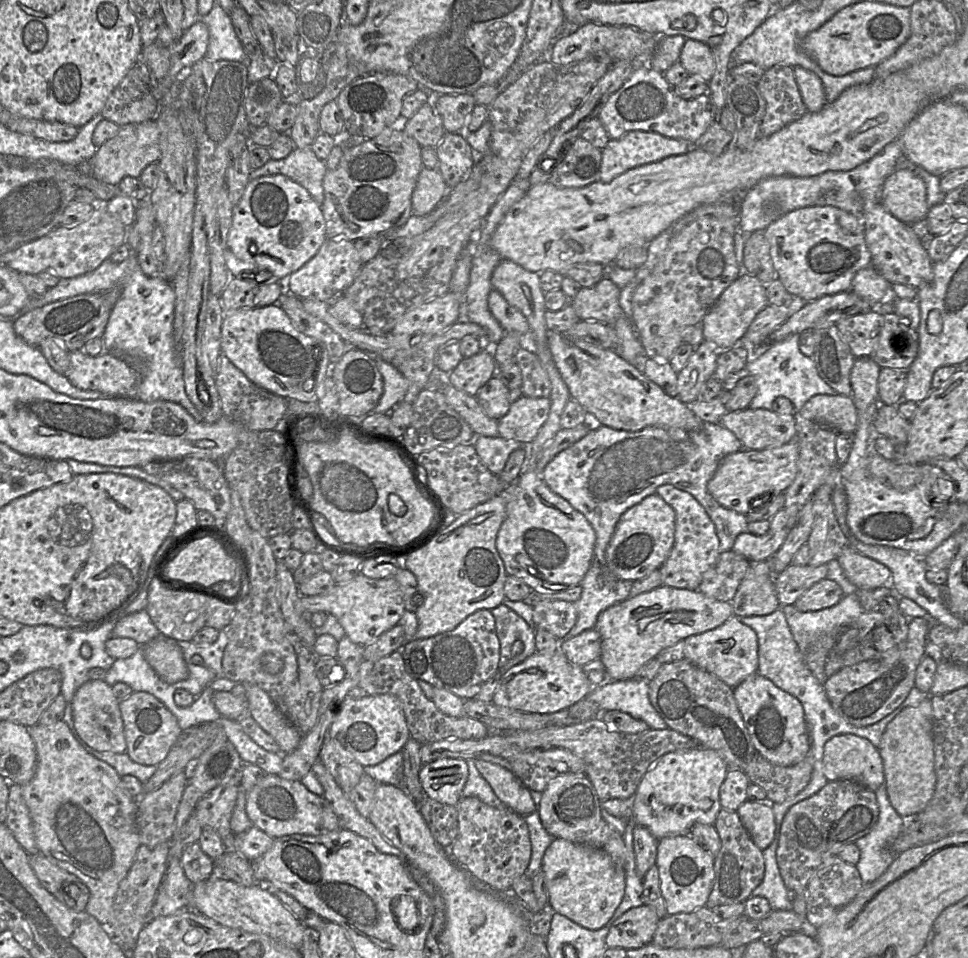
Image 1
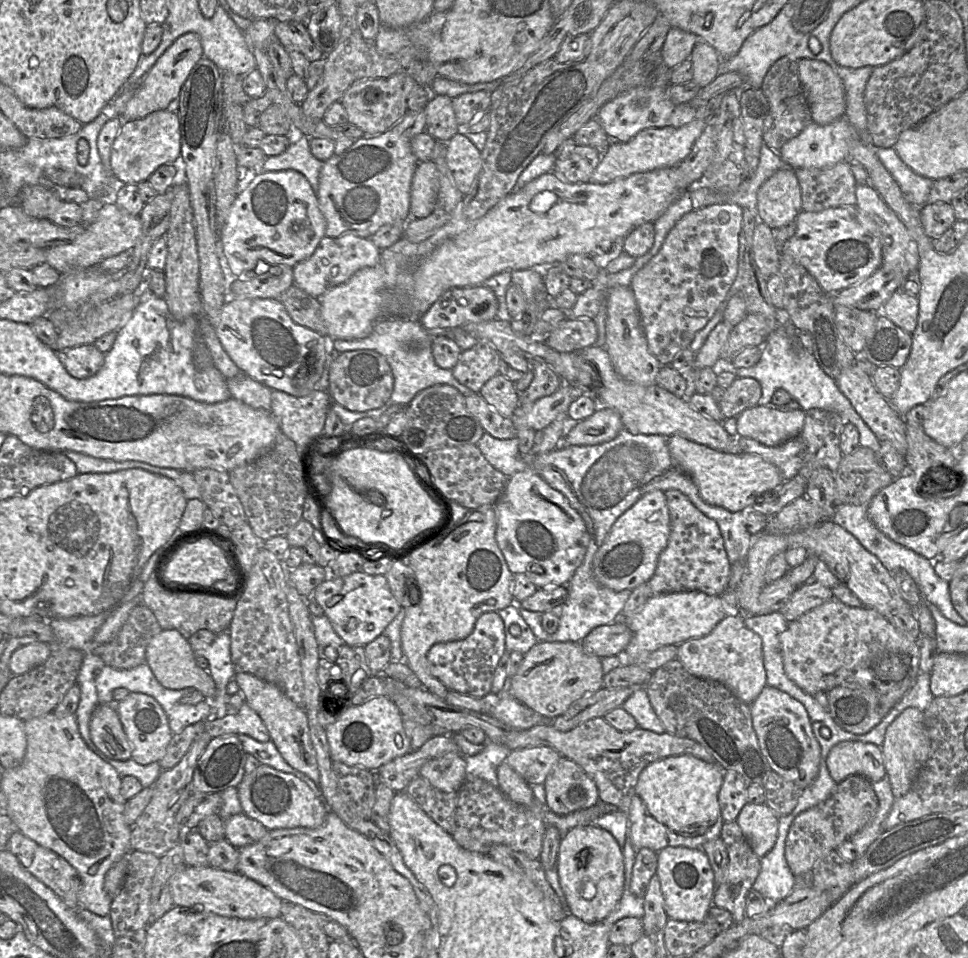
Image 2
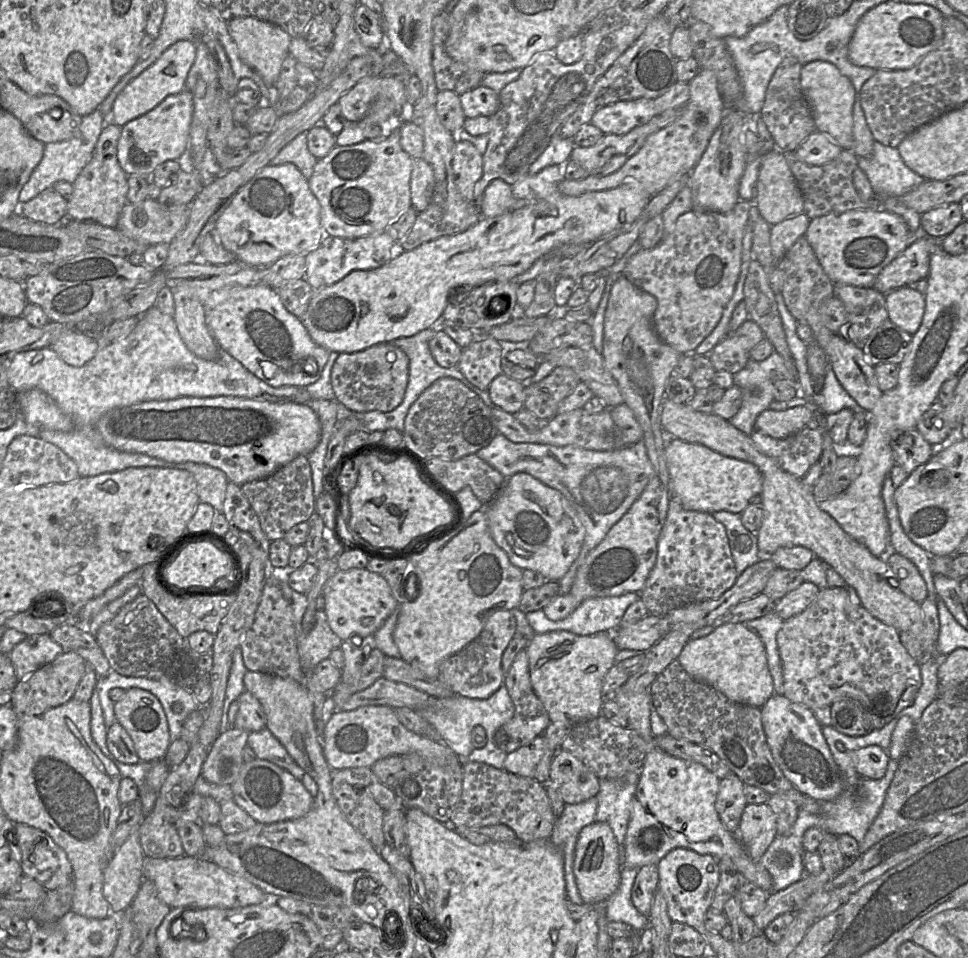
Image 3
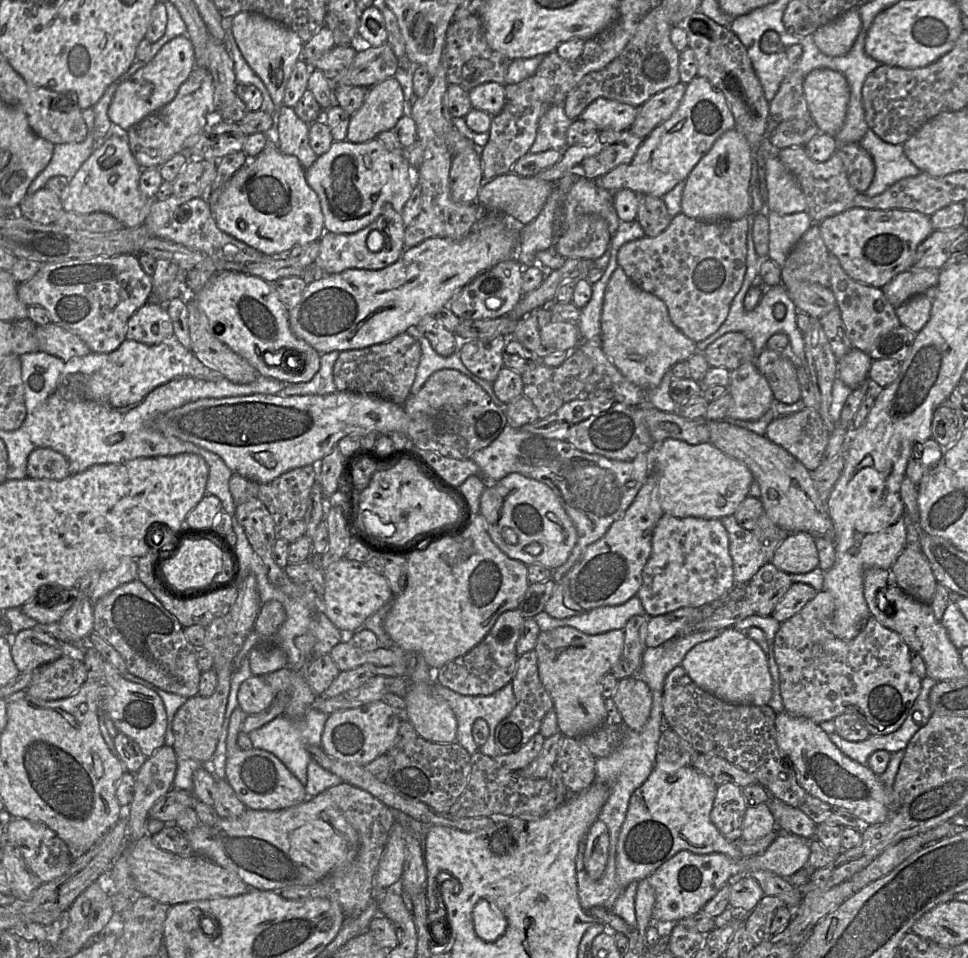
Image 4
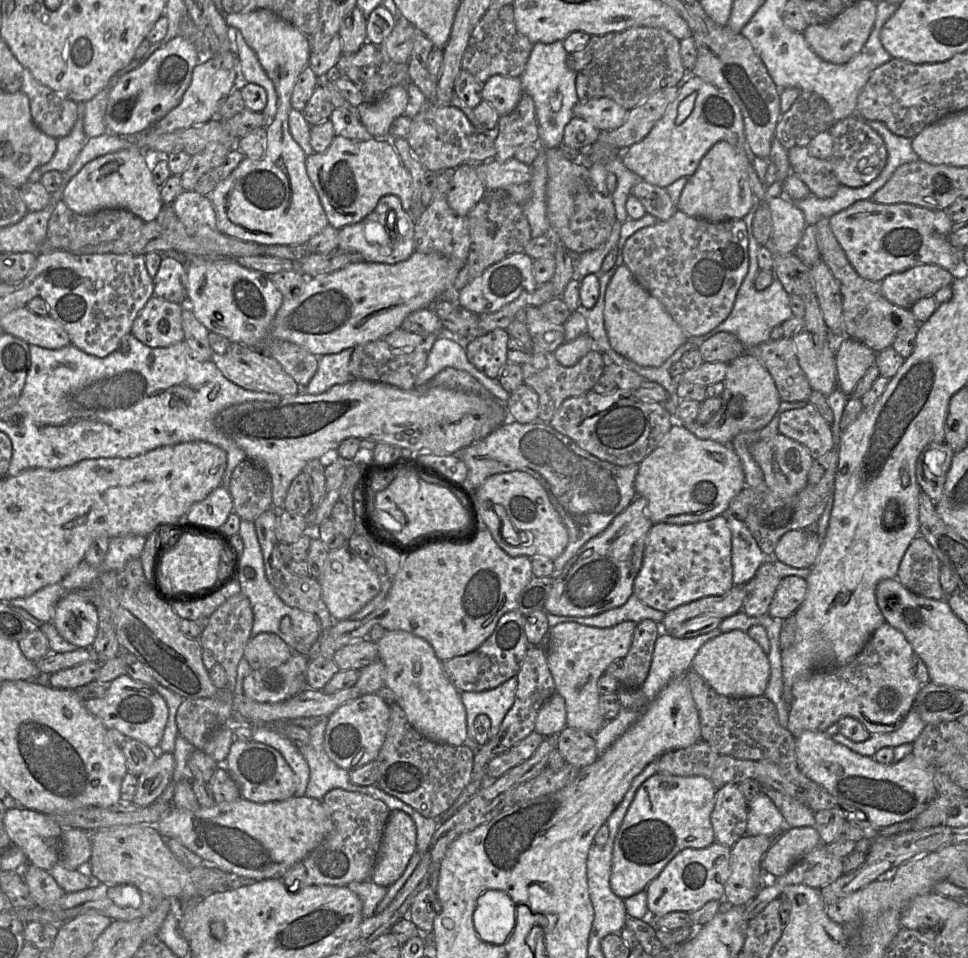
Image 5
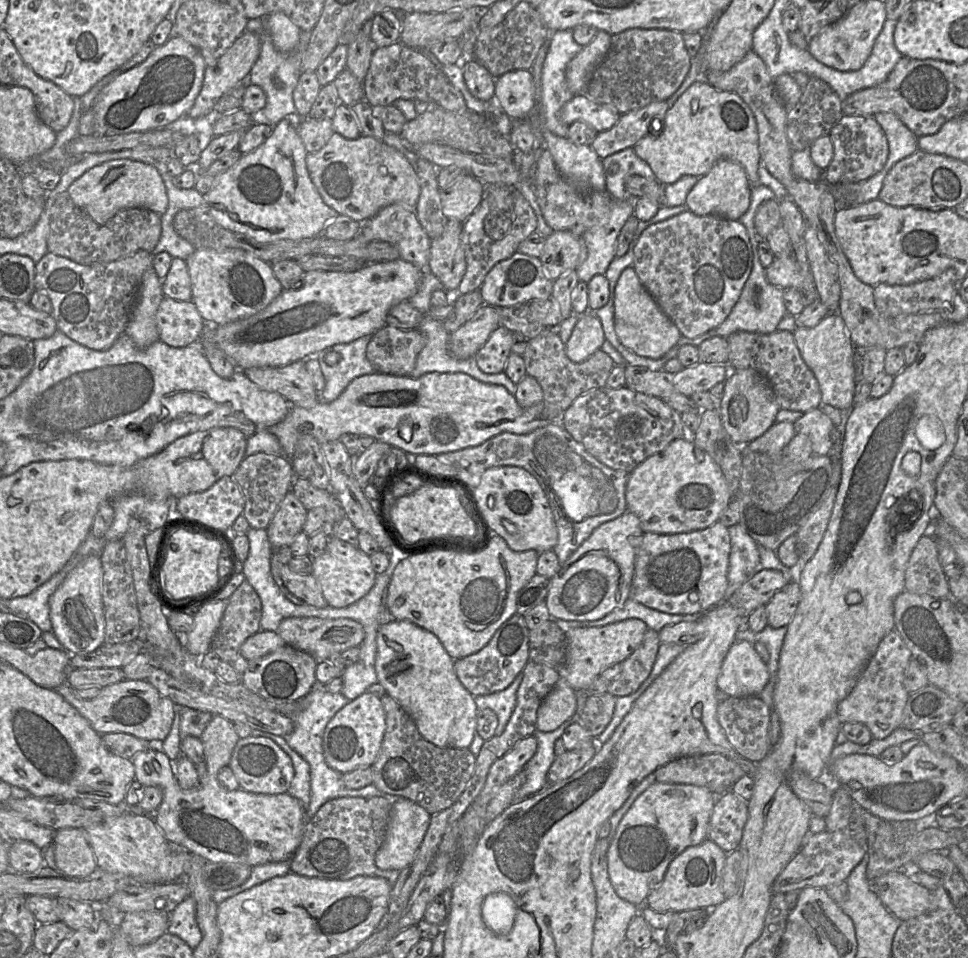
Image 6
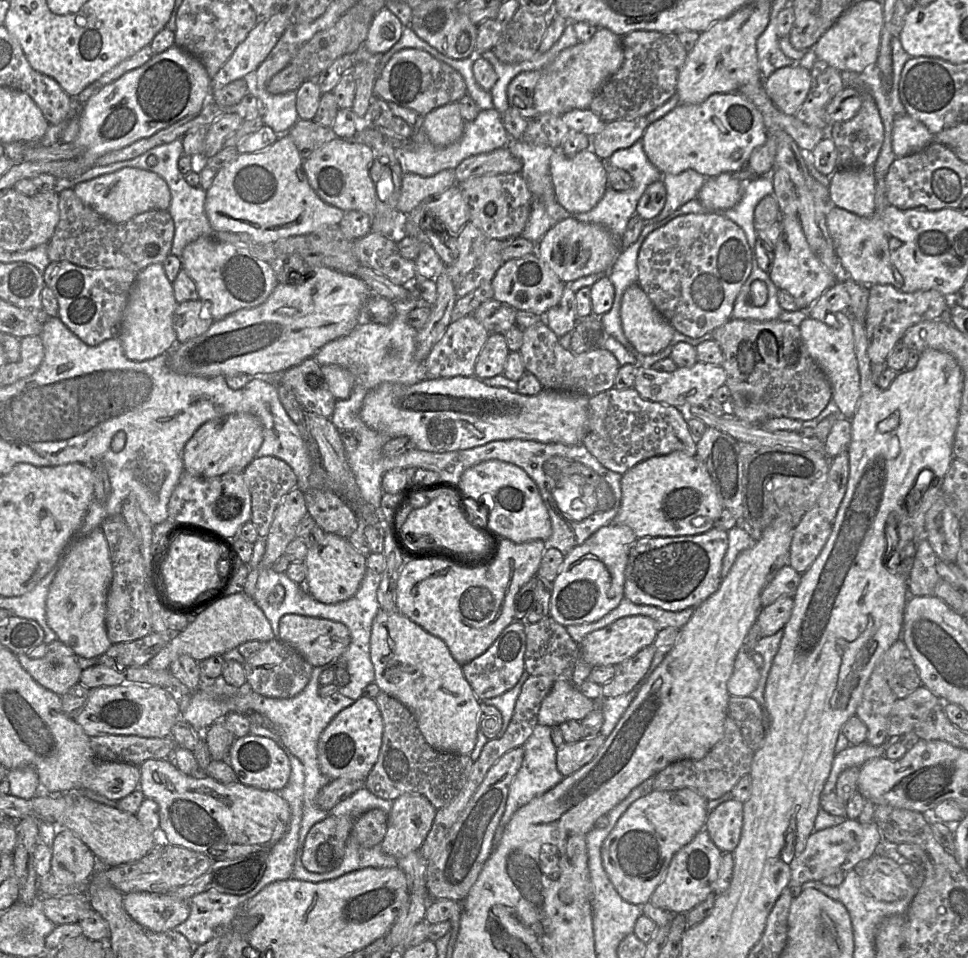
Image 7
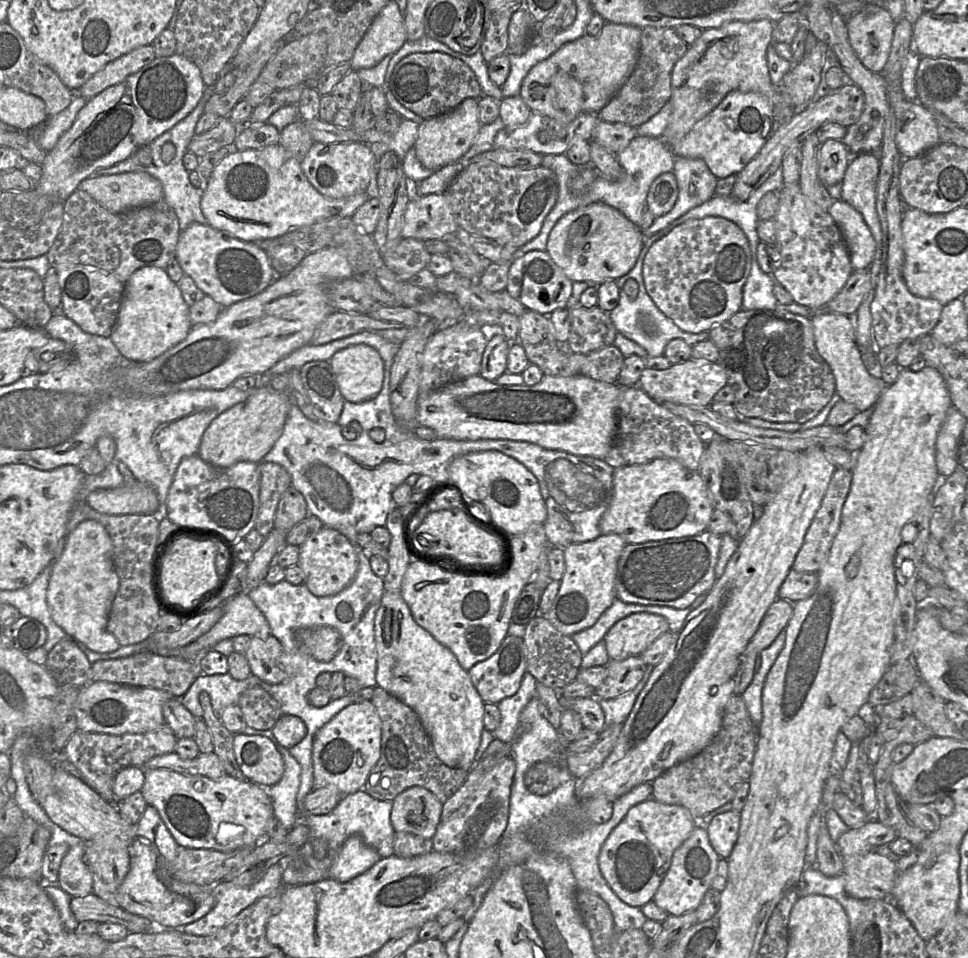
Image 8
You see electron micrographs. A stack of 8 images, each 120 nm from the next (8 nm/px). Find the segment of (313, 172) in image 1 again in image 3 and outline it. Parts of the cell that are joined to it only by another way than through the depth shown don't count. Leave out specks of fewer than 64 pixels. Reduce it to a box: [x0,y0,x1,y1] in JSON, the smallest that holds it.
[269,132,317,180]

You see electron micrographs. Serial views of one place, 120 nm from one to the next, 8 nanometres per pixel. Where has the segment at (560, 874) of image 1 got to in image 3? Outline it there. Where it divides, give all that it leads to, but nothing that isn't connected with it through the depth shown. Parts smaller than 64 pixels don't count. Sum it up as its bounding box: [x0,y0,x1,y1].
[573,822,620,904]

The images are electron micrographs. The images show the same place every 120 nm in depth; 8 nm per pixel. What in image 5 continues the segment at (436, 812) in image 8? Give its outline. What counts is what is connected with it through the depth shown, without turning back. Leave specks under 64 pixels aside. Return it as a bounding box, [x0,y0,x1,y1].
[372,810,416,887]

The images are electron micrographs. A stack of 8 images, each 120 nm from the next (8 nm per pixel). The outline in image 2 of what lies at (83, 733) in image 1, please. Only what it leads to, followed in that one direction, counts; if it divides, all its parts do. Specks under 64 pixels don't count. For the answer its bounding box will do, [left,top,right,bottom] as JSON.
[89,704,131,760]

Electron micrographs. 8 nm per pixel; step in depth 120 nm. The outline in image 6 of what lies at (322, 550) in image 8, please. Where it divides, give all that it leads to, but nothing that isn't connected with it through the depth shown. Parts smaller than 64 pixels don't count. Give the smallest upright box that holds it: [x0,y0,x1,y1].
[312,537,377,608]

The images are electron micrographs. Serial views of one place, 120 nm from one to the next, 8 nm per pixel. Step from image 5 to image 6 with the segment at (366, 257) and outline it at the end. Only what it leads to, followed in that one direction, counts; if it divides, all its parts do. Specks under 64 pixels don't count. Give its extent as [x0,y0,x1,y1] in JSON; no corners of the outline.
[359,203,431,270]

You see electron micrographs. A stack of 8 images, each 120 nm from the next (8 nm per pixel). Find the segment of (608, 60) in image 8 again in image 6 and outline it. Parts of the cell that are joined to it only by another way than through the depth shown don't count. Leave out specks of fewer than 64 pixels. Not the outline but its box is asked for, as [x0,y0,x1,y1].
[494,31,611,121]

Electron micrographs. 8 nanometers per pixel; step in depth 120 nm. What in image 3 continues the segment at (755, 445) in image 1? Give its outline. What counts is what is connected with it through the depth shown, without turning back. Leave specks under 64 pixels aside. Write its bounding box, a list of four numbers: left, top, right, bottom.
[755,402,816,438]

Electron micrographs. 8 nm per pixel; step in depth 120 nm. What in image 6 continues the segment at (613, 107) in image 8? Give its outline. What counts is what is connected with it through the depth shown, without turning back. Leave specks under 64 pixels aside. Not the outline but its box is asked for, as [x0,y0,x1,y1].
[584,28,691,115]

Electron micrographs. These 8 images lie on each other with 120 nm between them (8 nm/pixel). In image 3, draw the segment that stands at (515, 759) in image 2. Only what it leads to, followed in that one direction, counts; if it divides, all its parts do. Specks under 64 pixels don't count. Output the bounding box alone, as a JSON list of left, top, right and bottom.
[504,735,545,779]

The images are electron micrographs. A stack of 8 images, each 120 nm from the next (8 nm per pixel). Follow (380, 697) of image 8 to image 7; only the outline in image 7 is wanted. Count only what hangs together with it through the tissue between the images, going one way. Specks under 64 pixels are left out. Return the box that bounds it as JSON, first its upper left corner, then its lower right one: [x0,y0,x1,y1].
[364,691,474,809]

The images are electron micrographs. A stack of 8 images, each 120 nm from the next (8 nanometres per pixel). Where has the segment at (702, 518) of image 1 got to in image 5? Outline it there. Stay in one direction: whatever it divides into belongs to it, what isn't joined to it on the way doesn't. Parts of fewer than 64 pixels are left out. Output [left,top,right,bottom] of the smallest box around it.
[633,515,734,613]

